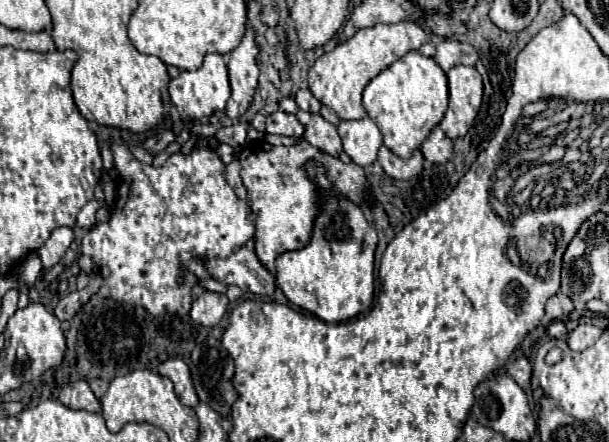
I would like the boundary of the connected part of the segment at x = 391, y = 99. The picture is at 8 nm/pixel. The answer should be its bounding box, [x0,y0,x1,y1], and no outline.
[363,51,447,157]

